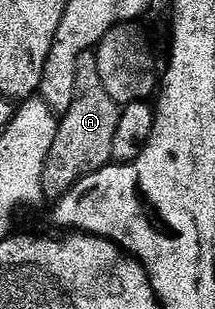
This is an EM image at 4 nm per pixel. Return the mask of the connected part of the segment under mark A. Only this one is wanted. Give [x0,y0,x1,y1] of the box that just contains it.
[41,53,121,199]

